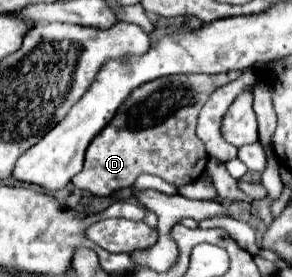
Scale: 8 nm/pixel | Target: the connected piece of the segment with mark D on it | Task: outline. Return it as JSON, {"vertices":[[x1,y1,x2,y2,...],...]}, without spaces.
{"vertices":[[240,70,226,74,178,74,138,86,102,132,94,136,86,150,84,168,72,178,72,184,80,190,92,192,94,196,110,196,120,188,132,186,140,174,160,176,176,188,198,180,206,170,208,154,194,132,196,118,208,96,216,88,236,80,240,74]]}

